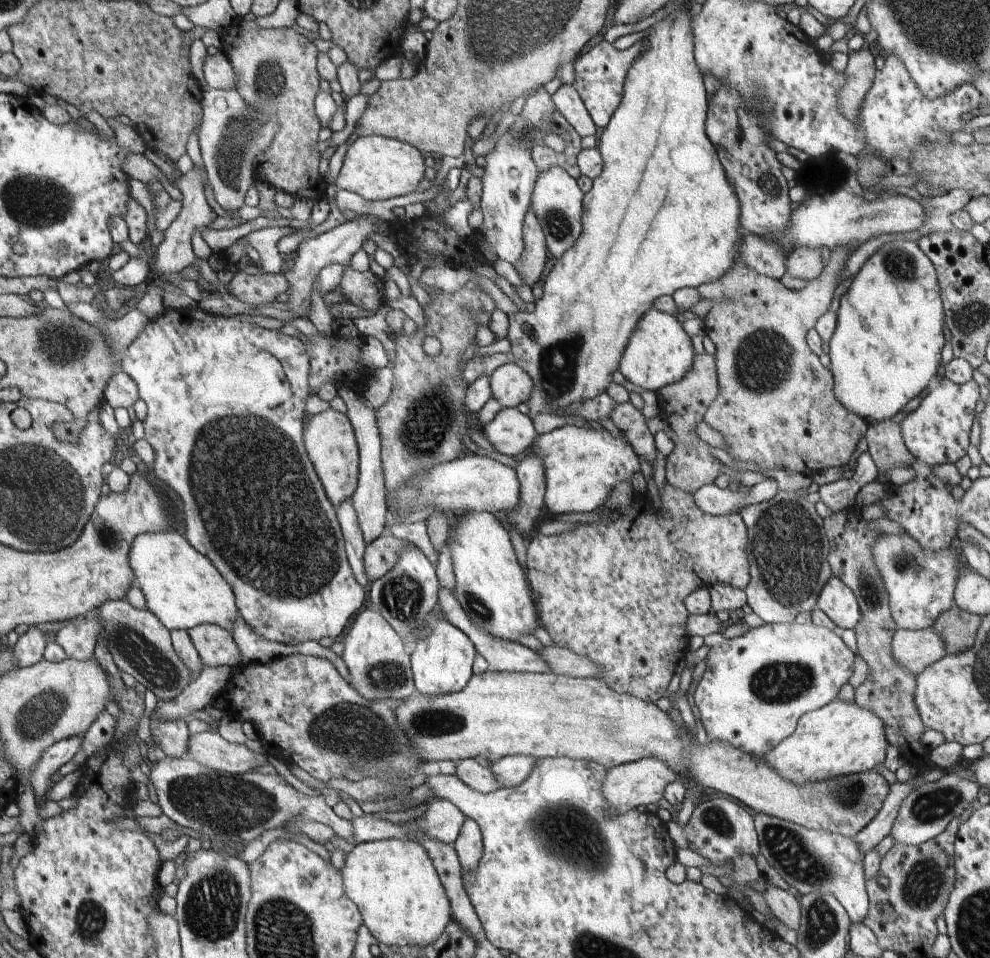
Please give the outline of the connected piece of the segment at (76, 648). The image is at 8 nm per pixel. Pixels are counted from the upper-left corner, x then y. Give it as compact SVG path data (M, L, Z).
M92 615L68 622L58 632L51 634L68 657L77 661L94 658L94 646L102 630L101 623Z

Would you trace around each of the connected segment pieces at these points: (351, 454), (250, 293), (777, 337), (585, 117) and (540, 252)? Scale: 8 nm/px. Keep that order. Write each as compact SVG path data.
M328 408L321 413L312 415L304 436L308 454L318 475L323 482L334 506L351 497L358 488L359 480L359 445L355 437L355 429L346 414Z
M238 271L227 285L238 300L256 306L272 302L278 294L286 293L289 282L282 273L250 275L248 272Z
M837 247L831 252L831 257L821 275L813 281L807 281L807 286L802 290L790 290L784 287L779 280L758 274L749 269L742 262L736 262L723 274L723 277L715 281L701 284L697 289L702 299L710 299L714 306L705 314L704 328L707 335L716 346L715 361L717 366L717 377L719 396L707 408L703 414L703 421L715 428L724 437L727 444L727 452L737 461L755 462L762 470L791 470L792 473L819 473L827 468L848 465L852 460L852 453L861 438L864 438L869 424L859 414L848 410L833 392L835 380L833 372L825 368L818 356L816 356L807 345L807 332L814 326L815 322L826 312L832 300L835 288L840 284L839 274L847 263L847 258L852 254L852 249L840 249Z
M562 85L551 97L556 110L581 137L596 136L597 126L586 110L578 91L572 85Z
M529 210L523 222L523 253L514 266L523 284L531 287L541 284L546 258L548 258L547 244L542 227L535 213Z

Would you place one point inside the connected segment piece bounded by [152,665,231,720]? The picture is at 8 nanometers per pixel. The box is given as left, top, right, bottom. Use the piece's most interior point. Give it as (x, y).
(211, 681)

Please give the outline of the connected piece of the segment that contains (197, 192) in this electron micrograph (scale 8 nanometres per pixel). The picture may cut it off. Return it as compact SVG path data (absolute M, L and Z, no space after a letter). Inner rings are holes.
M194 165L188 174L178 174L177 178L172 181L176 183L176 187L183 193L183 205L176 220L162 232L164 239L157 246L156 272L162 271L163 273L180 273L183 269L190 267L194 263L197 257L194 255L194 251L192 251L190 237L196 230L202 231L208 228L207 226L212 224L217 217L204 197L203 184L206 182L206 170L204 168L200 171Z

